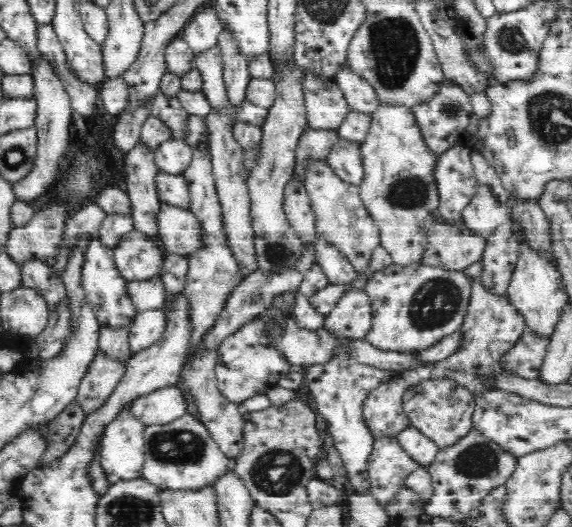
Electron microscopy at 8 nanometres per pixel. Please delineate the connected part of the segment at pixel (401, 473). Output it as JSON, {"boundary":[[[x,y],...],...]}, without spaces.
{"boundary":[[[397,438],[375,439],[368,459],[370,494],[386,508],[417,467]]]}

